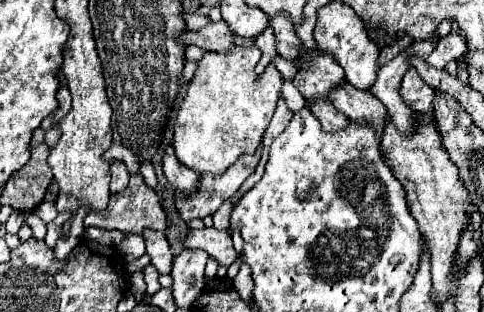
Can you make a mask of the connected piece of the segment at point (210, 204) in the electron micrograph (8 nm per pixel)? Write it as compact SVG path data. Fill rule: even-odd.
M260 149L254 155L240 155L238 161L222 175L202 175L200 191L194 191L188 197L176 193L176 209L180 211L182 219L192 221L196 217L202 219L206 215L216 213L216 209L240 189L240 185L256 169L258 161Z

